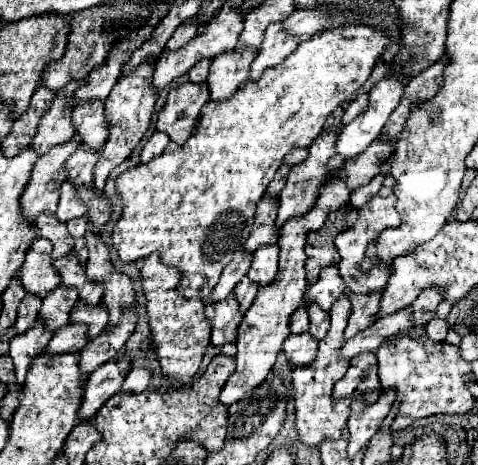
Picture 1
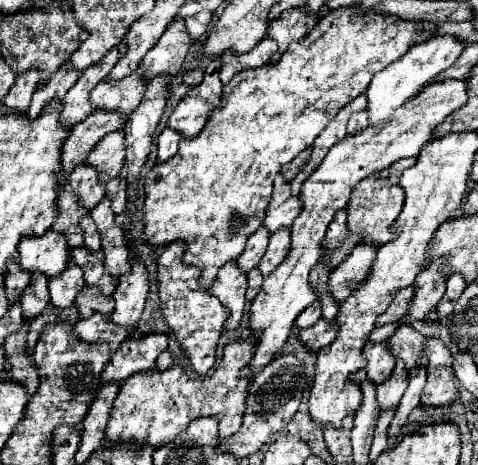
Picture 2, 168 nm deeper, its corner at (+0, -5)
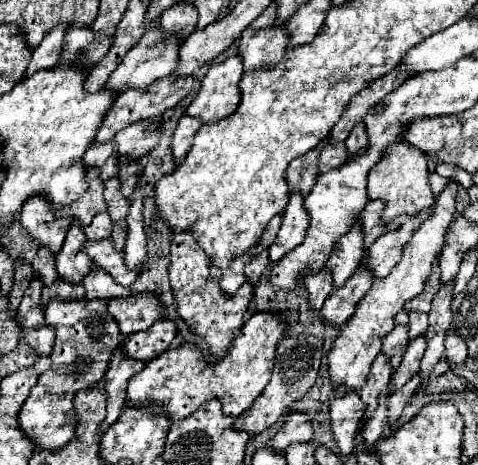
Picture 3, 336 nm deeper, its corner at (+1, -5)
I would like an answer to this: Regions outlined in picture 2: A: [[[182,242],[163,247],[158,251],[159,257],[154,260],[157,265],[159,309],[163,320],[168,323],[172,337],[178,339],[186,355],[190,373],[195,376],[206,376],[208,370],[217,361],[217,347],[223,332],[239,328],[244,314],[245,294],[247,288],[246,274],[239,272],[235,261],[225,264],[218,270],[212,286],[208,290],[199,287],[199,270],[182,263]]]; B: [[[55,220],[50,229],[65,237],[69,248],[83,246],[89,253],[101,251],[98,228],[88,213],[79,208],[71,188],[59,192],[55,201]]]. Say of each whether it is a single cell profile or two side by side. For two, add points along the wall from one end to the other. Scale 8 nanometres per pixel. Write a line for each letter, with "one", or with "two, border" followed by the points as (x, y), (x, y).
A: two, border (207, 292), (215, 296), (229, 312), (222, 325), (223, 331)
B: two, border (84, 213), (77, 223), (82, 231), (83, 245)

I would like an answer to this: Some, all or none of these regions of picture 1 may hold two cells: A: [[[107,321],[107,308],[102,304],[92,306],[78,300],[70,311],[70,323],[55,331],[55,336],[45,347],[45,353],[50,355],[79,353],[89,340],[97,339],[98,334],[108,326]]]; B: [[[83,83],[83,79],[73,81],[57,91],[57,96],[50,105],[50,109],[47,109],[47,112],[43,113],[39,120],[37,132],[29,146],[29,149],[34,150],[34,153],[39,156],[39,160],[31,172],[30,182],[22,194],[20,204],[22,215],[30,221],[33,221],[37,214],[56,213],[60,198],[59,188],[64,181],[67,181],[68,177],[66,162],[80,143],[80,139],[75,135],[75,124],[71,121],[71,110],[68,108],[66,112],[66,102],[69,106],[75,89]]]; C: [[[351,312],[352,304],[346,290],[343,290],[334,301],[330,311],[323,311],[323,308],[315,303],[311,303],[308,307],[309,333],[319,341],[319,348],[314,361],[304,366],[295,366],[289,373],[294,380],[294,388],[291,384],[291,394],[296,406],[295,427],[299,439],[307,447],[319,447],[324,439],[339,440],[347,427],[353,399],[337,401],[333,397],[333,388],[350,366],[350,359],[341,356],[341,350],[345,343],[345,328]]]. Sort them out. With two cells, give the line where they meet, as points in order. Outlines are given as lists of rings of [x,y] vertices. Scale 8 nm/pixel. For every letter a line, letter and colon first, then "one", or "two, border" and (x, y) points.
A: two, border (70, 323), (80, 322), (87, 329), (86, 336), (89, 339)
B: two, border (75, 136), (72, 135), (63, 143), (52, 146), (39, 157)
C: two, border (329, 311), (329, 327), (325, 336), (319, 341)

